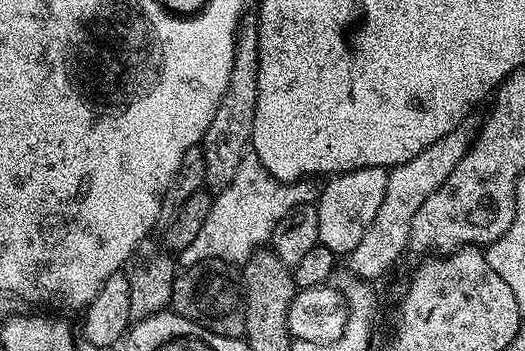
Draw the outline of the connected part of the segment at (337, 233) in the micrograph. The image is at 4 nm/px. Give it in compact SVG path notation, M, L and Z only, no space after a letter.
M370 166L355 168L349 172L341 172L329 179L328 184L319 189L315 201L318 210L318 238L320 243L337 254L350 254L358 242L362 242L362 234L370 227L370 222L378 215L382 206L382 198L386 195L386 182L389 169Z

